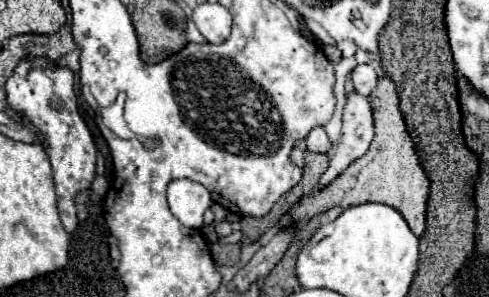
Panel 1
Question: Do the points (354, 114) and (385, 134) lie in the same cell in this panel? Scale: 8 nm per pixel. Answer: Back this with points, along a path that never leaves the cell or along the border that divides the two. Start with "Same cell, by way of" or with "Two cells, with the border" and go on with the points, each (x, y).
Two cells, with the border (321, 188), (332, 183), (340, 173), (343, 173), (348, 168), (350, 163), (363, 157), (368, 152), (375, 133), (373, 109), (369, 97)

